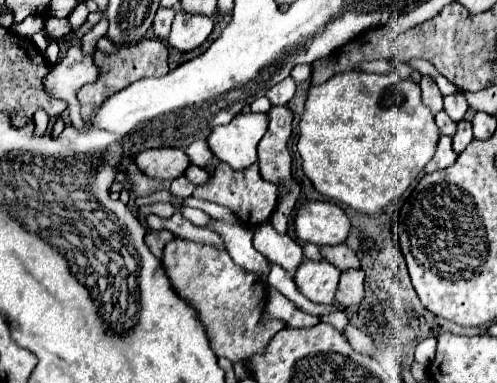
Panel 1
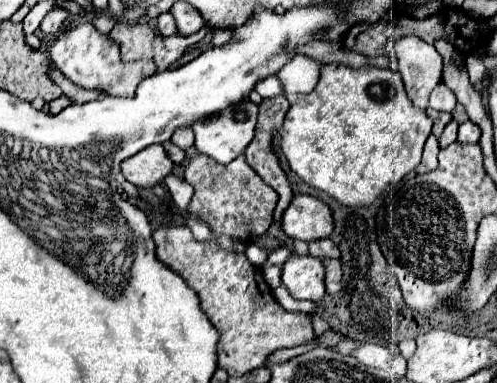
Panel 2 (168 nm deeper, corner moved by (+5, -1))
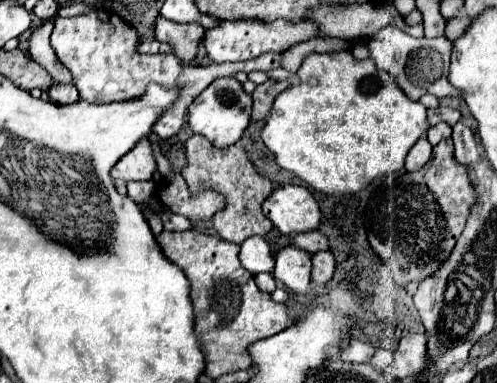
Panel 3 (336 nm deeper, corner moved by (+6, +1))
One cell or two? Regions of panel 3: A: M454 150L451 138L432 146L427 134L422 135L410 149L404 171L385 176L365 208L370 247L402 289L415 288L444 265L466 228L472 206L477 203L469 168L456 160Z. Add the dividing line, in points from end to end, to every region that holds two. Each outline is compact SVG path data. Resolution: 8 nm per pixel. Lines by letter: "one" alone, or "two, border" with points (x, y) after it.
A: two, border (433, 146), (431, 157), (420, 169), (404, 171)

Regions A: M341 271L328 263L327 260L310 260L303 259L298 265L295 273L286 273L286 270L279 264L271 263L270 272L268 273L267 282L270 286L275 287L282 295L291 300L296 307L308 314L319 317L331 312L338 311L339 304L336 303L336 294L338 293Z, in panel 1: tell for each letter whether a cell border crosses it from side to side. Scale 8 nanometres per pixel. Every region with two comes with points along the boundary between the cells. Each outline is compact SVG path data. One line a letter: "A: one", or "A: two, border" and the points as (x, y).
A: two, border (292, 274), (295, 286), (310, 301), (335, 303)

